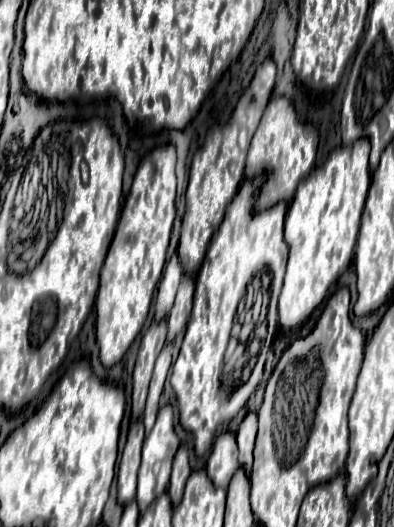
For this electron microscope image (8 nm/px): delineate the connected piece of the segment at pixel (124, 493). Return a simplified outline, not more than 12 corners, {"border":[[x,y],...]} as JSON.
{"border":[[130,426],[118,466],[118,504],[136,498],[144,426]]}

